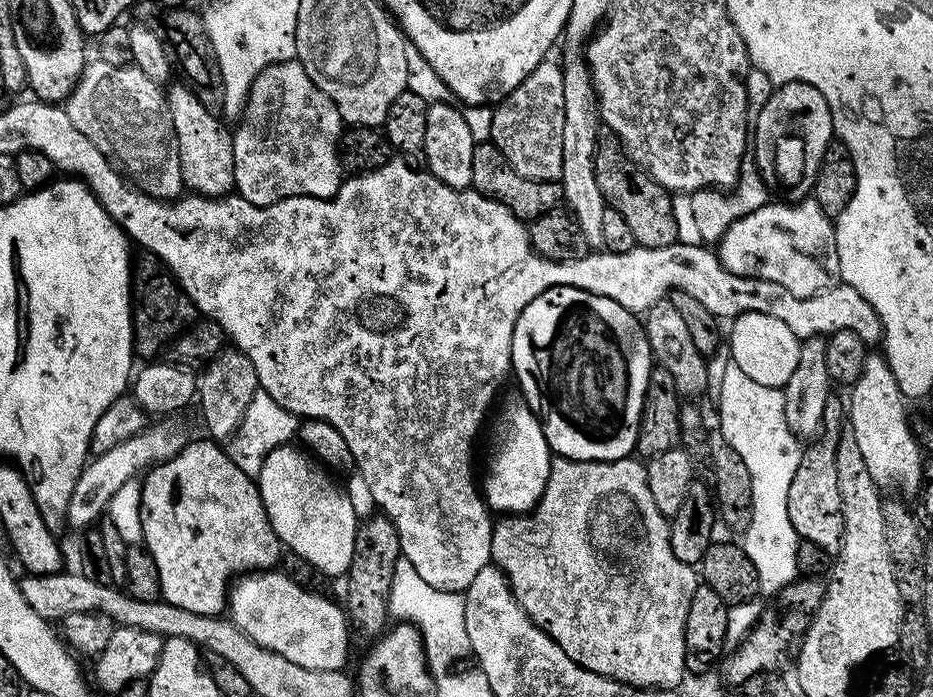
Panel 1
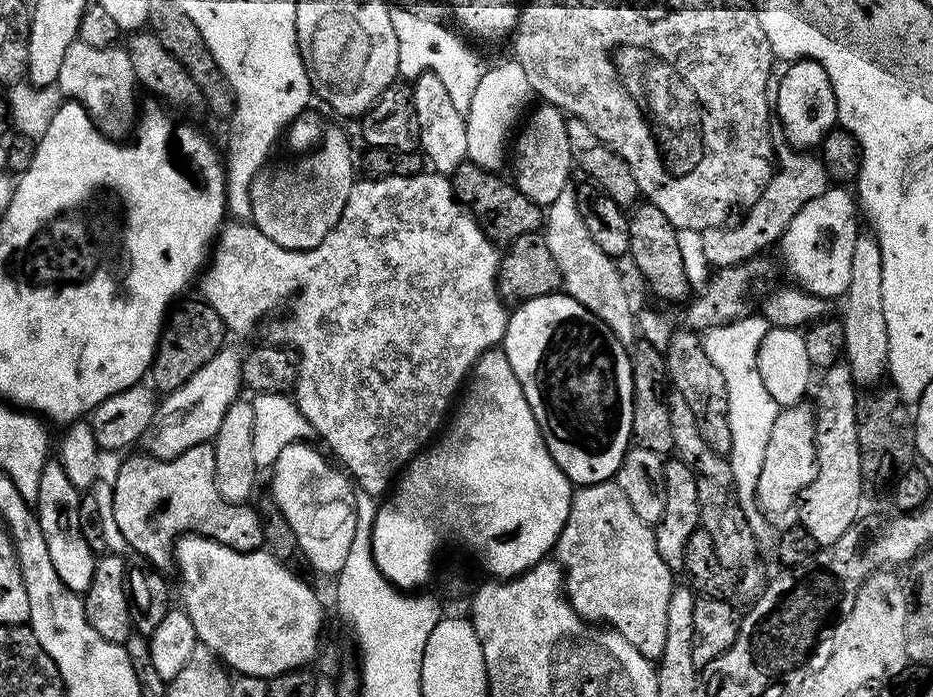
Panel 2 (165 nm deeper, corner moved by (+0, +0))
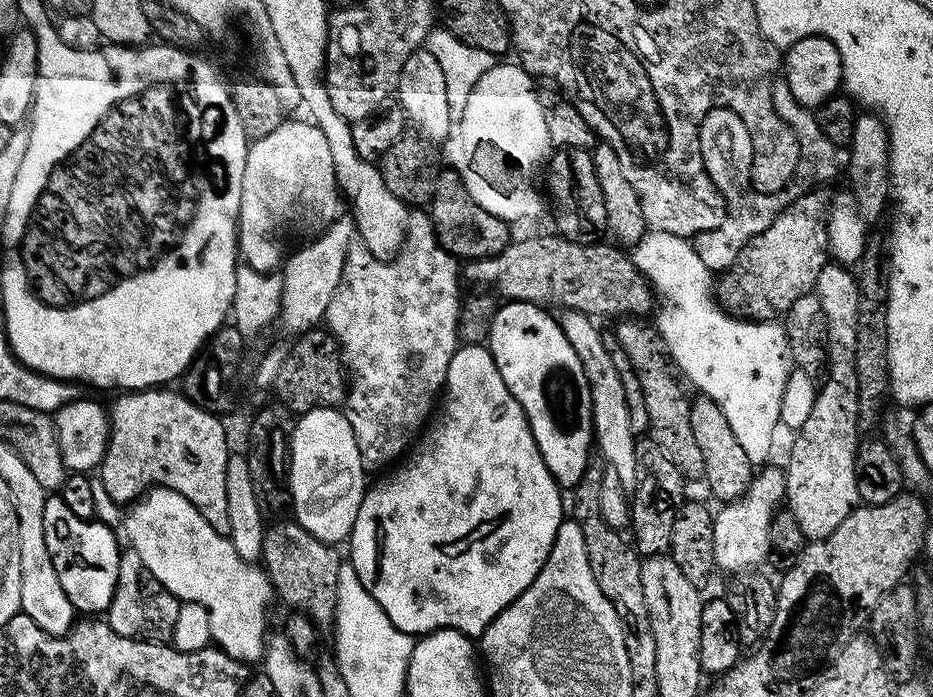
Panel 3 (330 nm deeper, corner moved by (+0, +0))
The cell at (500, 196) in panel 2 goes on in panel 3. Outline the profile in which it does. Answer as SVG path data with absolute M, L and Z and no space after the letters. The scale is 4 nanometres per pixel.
M441 171L438 190L434 190L430 201L430 214L445 247L464 262L499 256L514 236L514 233L508 229L511 228L509 221L484 210L472 197L472 191L468 188L465 177L462 178L458 173L448 171Z

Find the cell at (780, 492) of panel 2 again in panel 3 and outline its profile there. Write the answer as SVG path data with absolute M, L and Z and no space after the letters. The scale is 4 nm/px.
M765 465L760 471L753 477L751 483L748 484L746 492L743 493L737 500L731 500L725 503L719 510L713 515L712 529L714 530L714 558L716 562L716 568L721 571L732 572L731 574L742 574L749 570L757 569L761 567L768 558L769 554L769 532L772 525L772 517L774 517L778 502L783 501L785 497L785 476L783 469L778 466Z

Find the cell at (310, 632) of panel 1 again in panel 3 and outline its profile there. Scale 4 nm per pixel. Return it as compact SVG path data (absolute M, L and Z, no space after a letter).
M163 486L153 487L135 501L127 512L128 517L125 515L122 520L122 527L128 531L127 543L138 550L138 558L142 558L147 575L162 582L162 586L166 586L166 590L170 590L170 594L174 594L180 601L198 602L206 606L206 614L210 614L212 644L242 664L255 665L255 660L257 663L263 657L264 645L270 635L268 607L274 601L272 584L263 567L256 562L244 561L229 537L225 533L216 532L214 526L202 518L202 514L189 500L174 490Z

